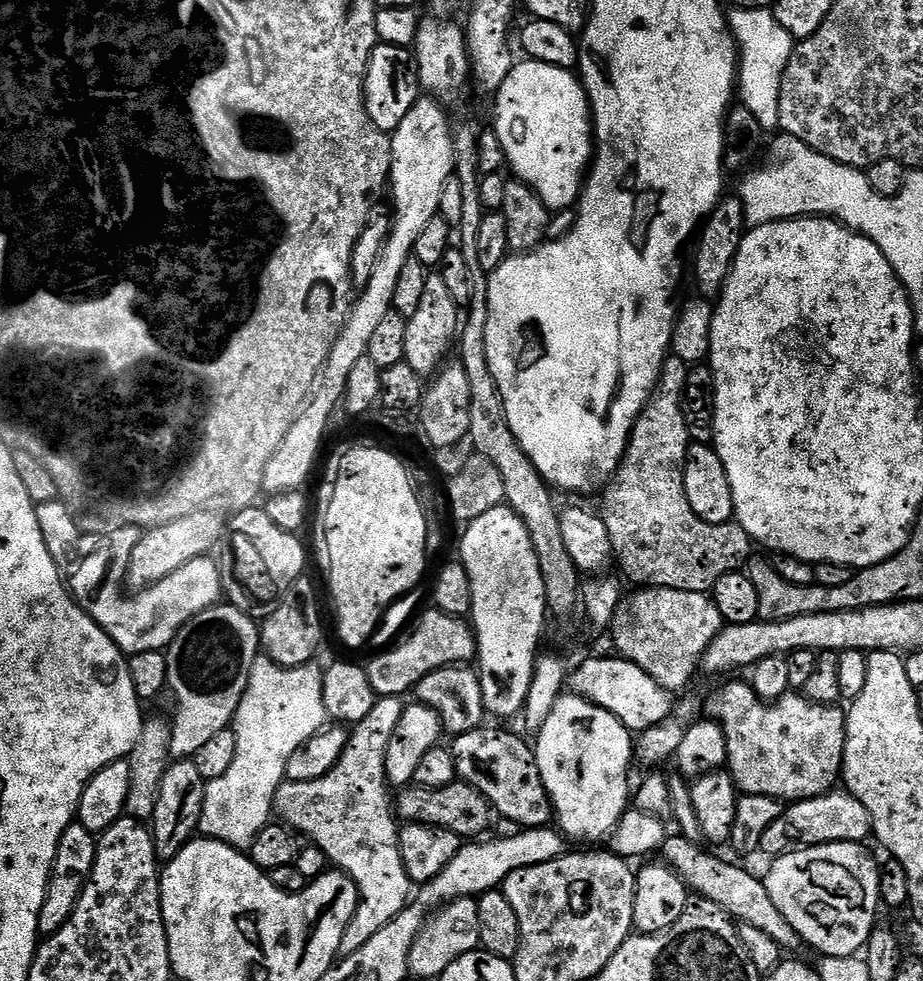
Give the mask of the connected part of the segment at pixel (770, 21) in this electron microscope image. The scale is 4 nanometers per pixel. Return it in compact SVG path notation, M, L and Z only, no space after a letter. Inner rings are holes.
M732 8L727 13L728 26L732 29L732 36L736 40L736 47L740 53L740 66L738 69L738 100L739 103L746 106L746 110L750 110L750 114L754 114L754 118L758 118L758 122L766 130L774 130L780 128L780 119L778 118L778 98L780 97L780 91L782 90L782 74L786 70L786 66L790 62L790 54L794 47L794 37L786 30L786 26L782 26L778 22L775 11L771 8Z

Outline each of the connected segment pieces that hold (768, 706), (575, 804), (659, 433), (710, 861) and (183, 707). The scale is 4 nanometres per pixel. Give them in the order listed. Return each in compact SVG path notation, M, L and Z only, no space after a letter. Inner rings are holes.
M744 682L744 684L728 684L721 692L714 693L712 697L709 695L706 700L707 719L715 720L717 724L722 726L722 730L726 734L726 750L728 751L726 768L727 771L732 773L732 781L736 783L737 789L745 796L762 794L781 802L795 802L798 800L809 800L815 796L824 796L837 787L844 766L844 743L846 742L846 726L848 725L845 713L843 711L839 712L840 710L839 707L831 704L810 702L803 694L787 694L771 702L762 700L752 688L751 683L748 682Z
M561 694L557 698L550 716L534 736L534 751L540 777L546 786L548 797L552 799L555 823L565 837L607 841L615 832L618 822L630 807L628 771L634 768L633 747L633 733L622 726L622 722L618 722L614 714L594 706L581 696Z
M669 355L665 360L664 371L660 374L656 391L648 399L647 406L642 409L632 428L628 449L624 451L624 460L609 480L608 487L603 489L604 505L598 508L598 514L604 519L606 534L610 534L615 563L618 562L624 567L625 574L636 586L711 593L722 574L735 572L747 565L753 555L754 541L746 534L741 524L702 522L702 518L698 518L698 514L690 510L690 502L686 502L684 463L690 437L686 430L682 401L689 367L690 365L677 356Z
M679 834L669 835L665 839L662 849L663 863L675 870L682 878L684 885L688 887L689 893L695 894L699 899L714 902L723 912L728 913L733 921L740 924L755 926L762 930L762 934L774 938L782 950L801 947L802 941L794 926L786 922L782 910L774 906L774 898L770 898L770 890L766 890L763 879L712 852L707 852L694 840L688 840Z
M218 602L213 608L202 610L202 614L194 614L194 618L190 618L190 622L186 622L178 630L178 634L168 643L166 655L168 657L168 688L170 692L176 695L176 720L171 721L172 733L170 734L170 753L176 760L186 760L194 758L198 754L198 750L202 750L202 745L207 740L213 739L222 730L226 730L236 719L236 711L242 702L242 694L246 694L246 686L250 682L250 670L254 667L258 657L261 655L260 647L260 630L255 619L247 616L242 610L236 609L229 602Z

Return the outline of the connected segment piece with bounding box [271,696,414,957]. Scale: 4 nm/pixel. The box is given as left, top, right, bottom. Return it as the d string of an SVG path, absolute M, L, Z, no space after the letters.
M399 696L379 697L374 710L370 710L370 714L366 714L366 718L362 718L362 722L358 722L348 732L346 750L342 750L342 758L338 758L330 774L310 782L288 780L281 783L271 802L275 815L277 812L281 816L277 817L287 827L301 837L309 836L312 839L309 841L321 848L331 863L339 866L356 883L360 901L354 910L354 918L346 926L346 934L342 934L341 957L362 950L362 946L366 946L366 942L370 942L370 938L374 938L382 926L386 926L403 908L408 907L414 892L414 885L406 874L406 866L402 866L402 854L398 850L400 828L394 811L394 796L386 775L386 746L390 746L390 734L394 734L394 726L398 726L398 721L402 719L404 705L405 701Z

